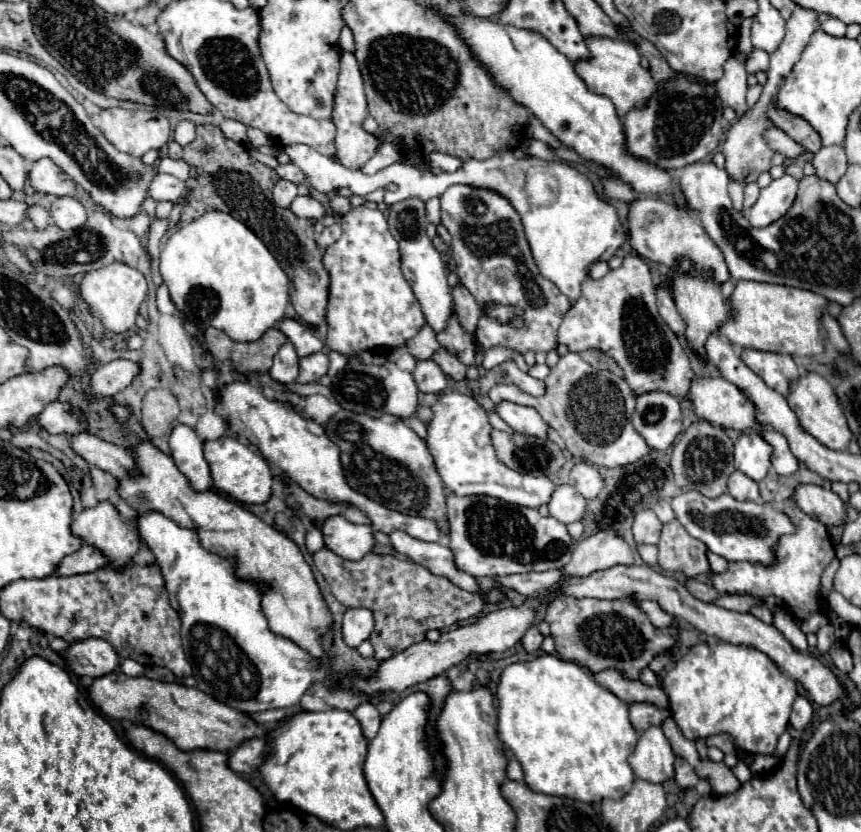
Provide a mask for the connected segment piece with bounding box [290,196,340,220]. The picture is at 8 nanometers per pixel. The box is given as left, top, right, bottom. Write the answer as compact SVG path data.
M296 196L296 200L290 204L290 210L296 214L296 216L302 216L302 218L324 218L324 216L334 216L334 218L340 218L338 212L334 212L332 208L328 210L326 206L322 206L318 200L314 200L312 196Z

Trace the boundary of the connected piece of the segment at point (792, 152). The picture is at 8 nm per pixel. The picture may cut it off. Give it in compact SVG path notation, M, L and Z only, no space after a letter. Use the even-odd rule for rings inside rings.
M768 128L768 144L772 144L772 148L776 148L776 152L784 154L786 158L796 158L798 154L802 154L802 146L796 144L788 134L784 134L778 128Z

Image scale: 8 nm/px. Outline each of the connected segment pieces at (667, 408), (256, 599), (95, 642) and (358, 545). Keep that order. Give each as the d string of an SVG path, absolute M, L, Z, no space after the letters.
M662 390L638 394L632 426L650 448L670 448L676 436L682 432L680 400Z
M160 512L140 514L138 530L154 552L166 580L170 604L182 618L182 644L190 652L186 656L194 662L196 686L248 714L300 704L304 692L316 682L324 660L312 658L304 648L268 628L260 602L270 584L238 578L234 558L206 550L196 532L180 528Z
M100 638L76 642L66 650L64 656L78 676L100 678L104 674L116 672L120 666L118 652L106 640Z
M332 516L322 524L326 548L346 560L360 560L372 552L376 540L372 526L352 524L344 516Z

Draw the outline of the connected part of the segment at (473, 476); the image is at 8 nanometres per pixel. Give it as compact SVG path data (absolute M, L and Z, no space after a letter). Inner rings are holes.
M444 392L430 406L430 410L432 420L426 426L426 444L434 458L434 468L440 474L448 492L456 496L492 496L508 504L528 508L538 508L548 502L552 488L556 488L548 476L518 474L496 458L490 440L492 426L488 424L486 410L476 402L474 396Z

